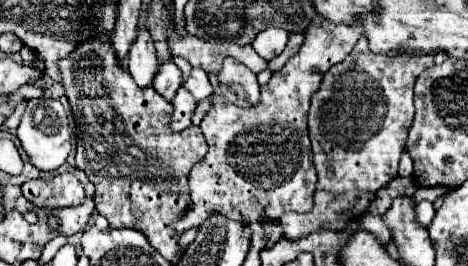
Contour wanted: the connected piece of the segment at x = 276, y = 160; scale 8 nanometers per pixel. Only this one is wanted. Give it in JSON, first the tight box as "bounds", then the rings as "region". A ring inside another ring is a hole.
{"bounds":[174,17,362,235],"region":[[[362,17],[342,25],[332,25],[332,21],[322,19],[320,25],[306,29],[300,51],[262,85],[258,105],[238,107],[224,95],[212,95],[212,107],[200,123],[208,153],[194,165],[188,177],[190,205],[182,217],[174,221],[178,235],[200,225],[214,211],[242,223],[278,219],[286,211],[310,211],[316,189],[316,171],[306,127],[310,97],[318,91],[324,73],[354,49],[360,35]]]}

